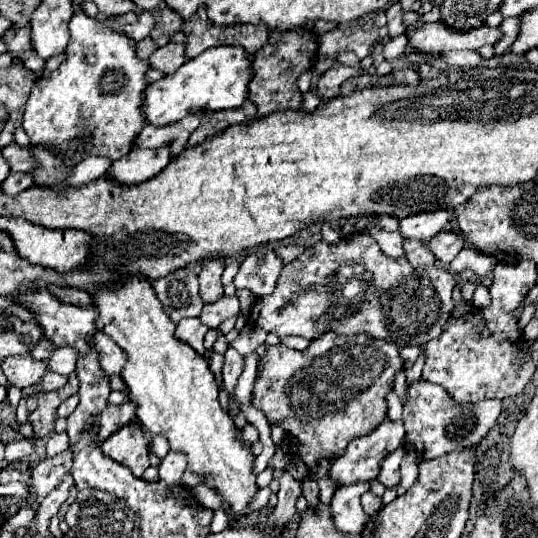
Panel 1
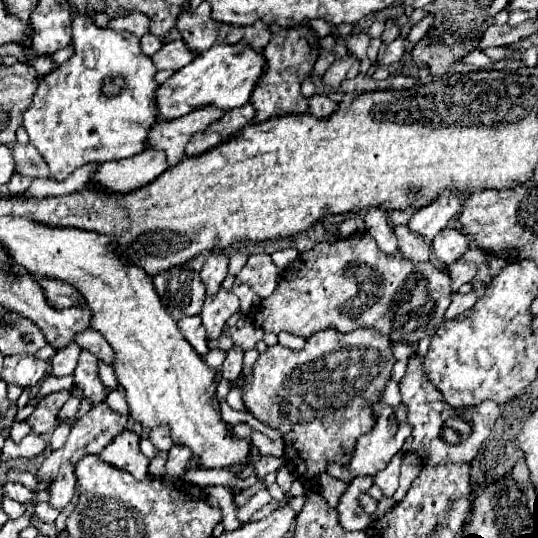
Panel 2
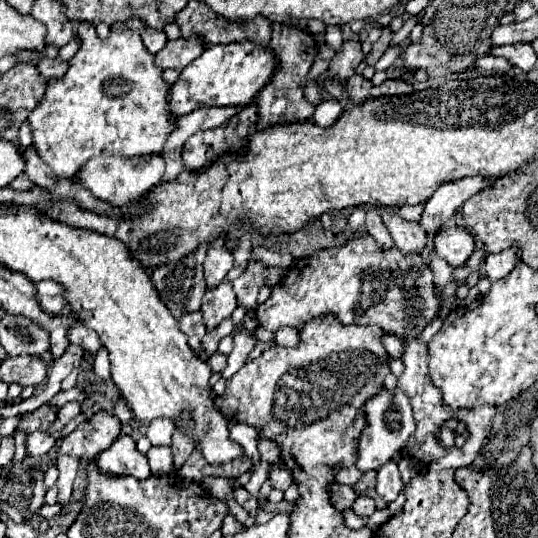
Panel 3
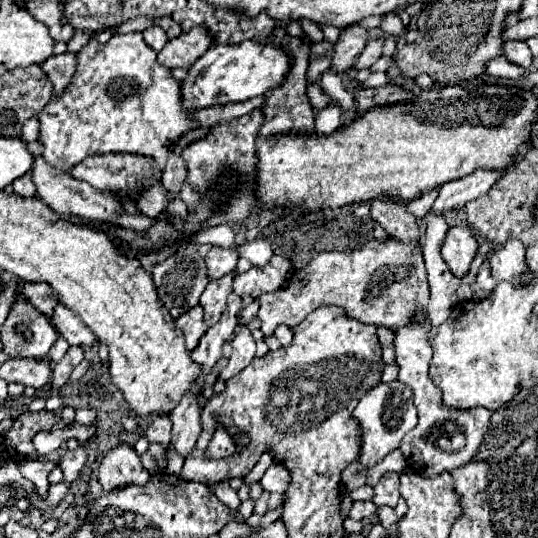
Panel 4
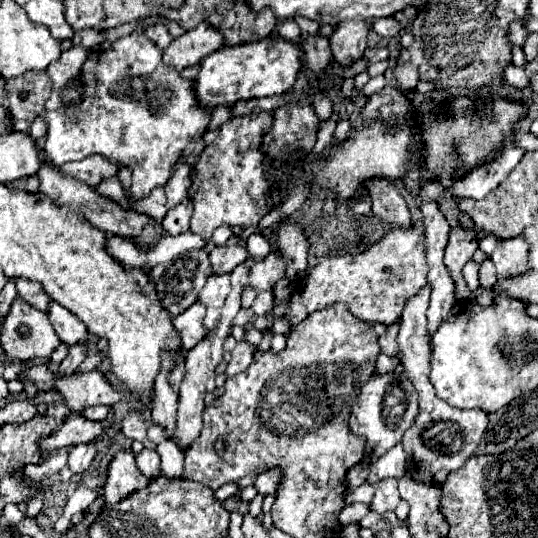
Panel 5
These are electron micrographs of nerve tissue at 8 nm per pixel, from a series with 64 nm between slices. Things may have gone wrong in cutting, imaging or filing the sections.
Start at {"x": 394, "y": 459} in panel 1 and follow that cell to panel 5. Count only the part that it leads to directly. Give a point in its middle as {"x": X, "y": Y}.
{"x": 386, "y": 498}

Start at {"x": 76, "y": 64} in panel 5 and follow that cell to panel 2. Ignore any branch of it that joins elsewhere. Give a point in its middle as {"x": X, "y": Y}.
{"x": 44, "y": 65}

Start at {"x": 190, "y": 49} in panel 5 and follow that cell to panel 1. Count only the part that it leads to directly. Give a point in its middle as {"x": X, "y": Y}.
{"x": 169, "y": 59}

